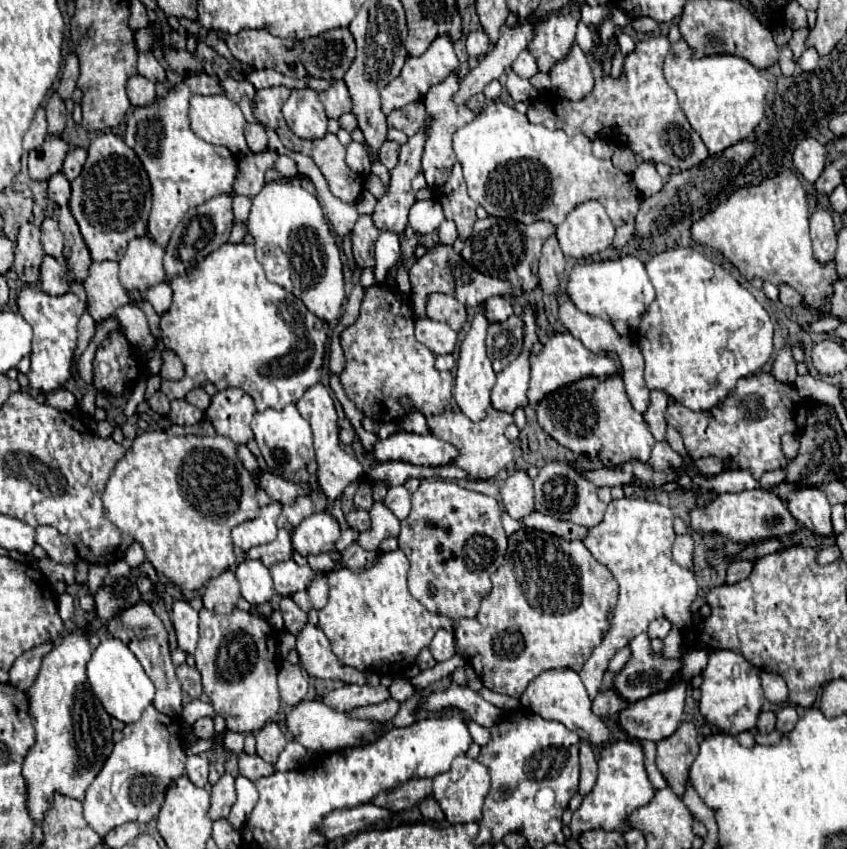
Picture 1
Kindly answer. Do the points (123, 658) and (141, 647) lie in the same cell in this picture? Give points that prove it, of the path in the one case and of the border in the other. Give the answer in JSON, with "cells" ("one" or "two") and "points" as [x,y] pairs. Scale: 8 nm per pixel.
{"cells":"two","points":[[126,644],[127,648],[135,654],[156,688],[153,703]]}

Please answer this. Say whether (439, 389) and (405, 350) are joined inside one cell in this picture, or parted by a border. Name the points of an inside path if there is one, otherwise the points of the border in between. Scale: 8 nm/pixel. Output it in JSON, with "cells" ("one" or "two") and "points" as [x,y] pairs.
{"cells":"one","points":[[425,367]]}

